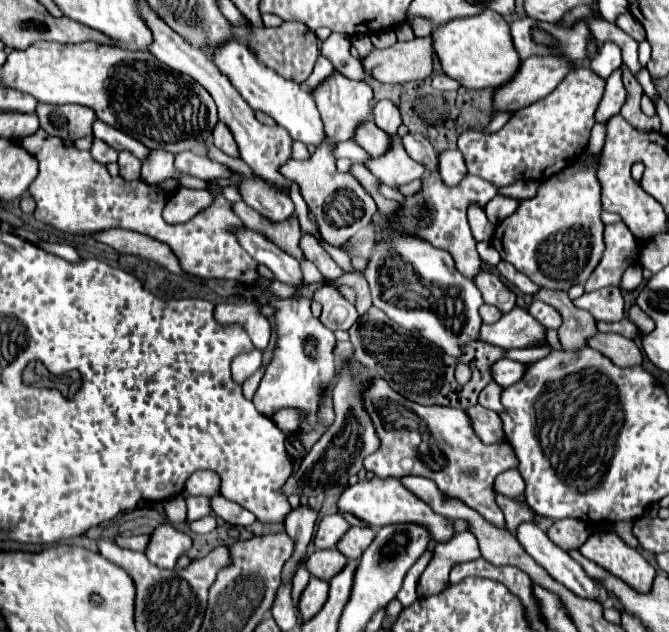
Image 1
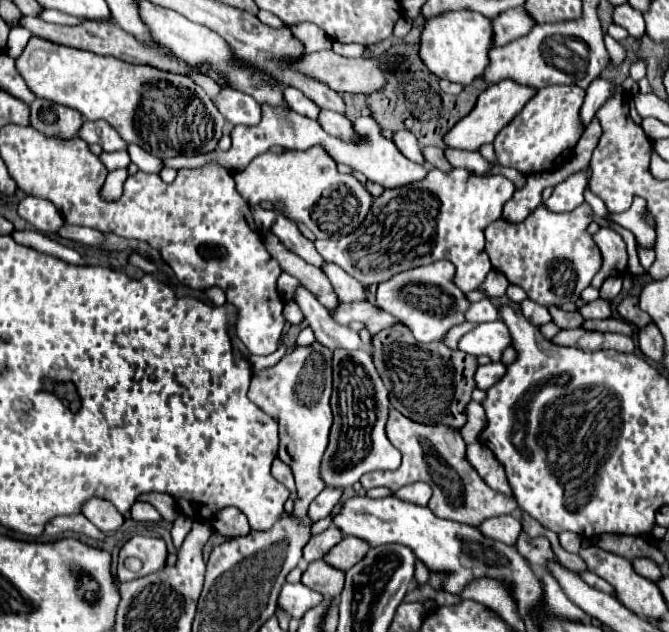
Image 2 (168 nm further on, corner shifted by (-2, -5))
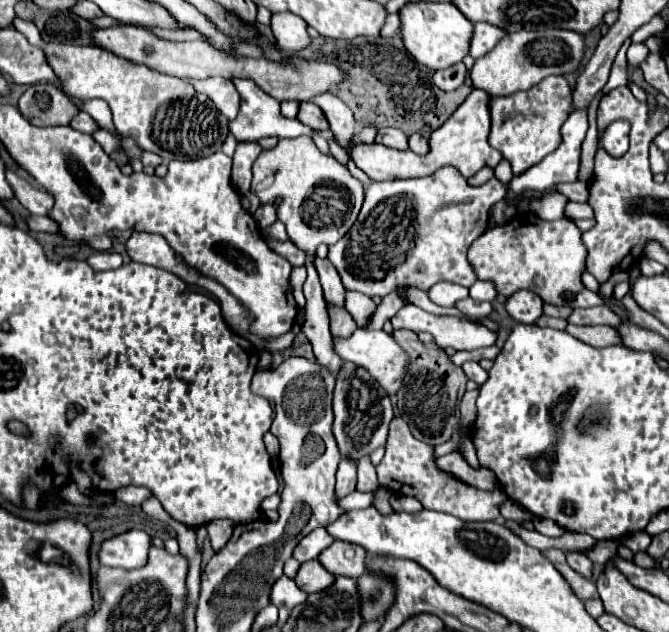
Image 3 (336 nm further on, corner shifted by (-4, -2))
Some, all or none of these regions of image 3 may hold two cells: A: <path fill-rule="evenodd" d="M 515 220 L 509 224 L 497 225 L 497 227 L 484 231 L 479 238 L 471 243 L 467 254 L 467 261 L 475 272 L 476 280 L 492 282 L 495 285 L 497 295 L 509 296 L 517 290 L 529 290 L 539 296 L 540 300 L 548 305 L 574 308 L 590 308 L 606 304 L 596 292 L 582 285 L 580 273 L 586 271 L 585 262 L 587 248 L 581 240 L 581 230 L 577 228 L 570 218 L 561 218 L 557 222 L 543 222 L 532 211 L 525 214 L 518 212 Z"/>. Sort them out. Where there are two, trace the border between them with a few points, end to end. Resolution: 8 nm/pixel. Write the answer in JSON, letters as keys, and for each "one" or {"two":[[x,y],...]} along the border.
{"A":"one"}

